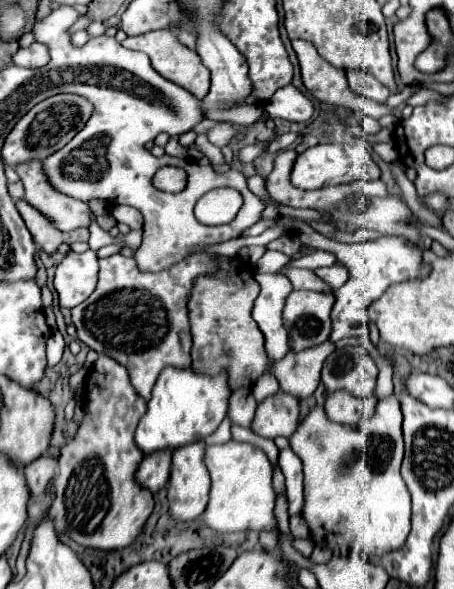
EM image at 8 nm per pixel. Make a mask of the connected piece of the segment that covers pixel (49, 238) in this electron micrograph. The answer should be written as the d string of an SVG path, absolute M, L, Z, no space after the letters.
M18 201L16 207L18 207L32 239L46 253L54 253L58 249L58 245L62 245L62 243L72 245L76 241L88 241L88 235L90 235L88 229L76 229L76 231L64 233L64 231L54 229L52 223L42 213L36 213L36 209L32 209L26 201Z

